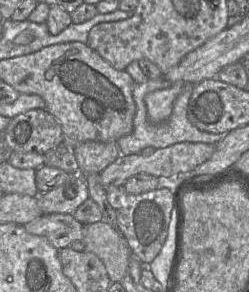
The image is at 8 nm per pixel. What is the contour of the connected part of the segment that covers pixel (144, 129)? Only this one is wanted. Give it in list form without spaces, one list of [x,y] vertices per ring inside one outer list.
[[[163,78],[157,80],[148,79],[147,82],[135,84],[132,93],[133,100],[136,105],[136,113],[133,120],[133,131],[131,134],[123,136],[117,140],[116,143],[119,148],[120,155],[127,156],[132,154],[140,154],[143,149],[148,147],[154,149],[161,149],[182,142],[217,144],[218,142],[222,141],[224,137],[228,134],[208,133],[199,130],[191,124],[187,117],[187,108],[193,88],[196,85],[192,83],[186,83],[183,86],[180,94],[174,102],[172,113],[166,121],[160,124],[150,123],[147,119],[147,111],[144,102],[144,97],[150,92],[167,88],[169,87],[169,85],[170,83],[164,80]]]

